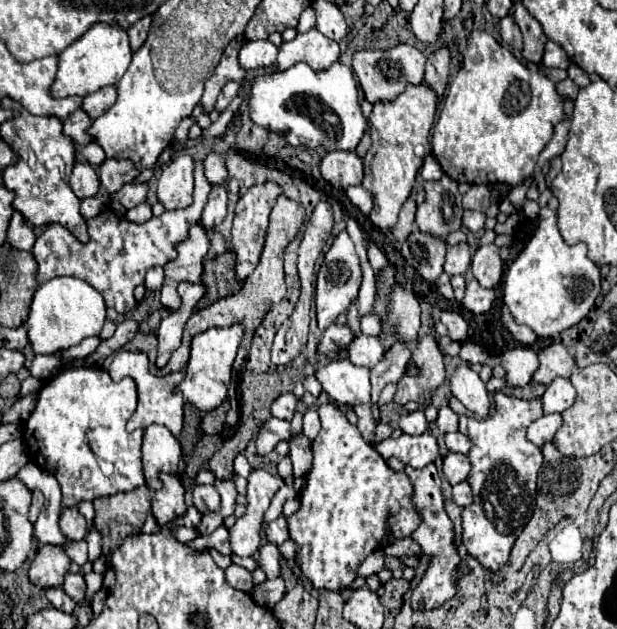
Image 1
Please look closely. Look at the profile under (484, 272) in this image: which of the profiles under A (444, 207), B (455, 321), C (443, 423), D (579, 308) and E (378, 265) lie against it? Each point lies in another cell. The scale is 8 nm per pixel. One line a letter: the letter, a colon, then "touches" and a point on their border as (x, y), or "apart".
A: apart
B: apart
C: apart
D: touches (502, 276)
E: apart

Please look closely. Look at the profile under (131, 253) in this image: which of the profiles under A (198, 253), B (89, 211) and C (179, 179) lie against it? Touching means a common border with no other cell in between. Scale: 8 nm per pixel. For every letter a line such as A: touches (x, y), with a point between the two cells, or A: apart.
A: touches (180, 241)
B: touches (97, 214)
C: touches (193, 192)

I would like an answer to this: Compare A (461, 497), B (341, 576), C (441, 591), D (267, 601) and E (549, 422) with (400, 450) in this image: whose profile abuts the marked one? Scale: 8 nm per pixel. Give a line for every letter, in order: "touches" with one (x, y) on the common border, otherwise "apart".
A: apart
B: touches (378, 452)
C: touches (419, 468)
D: apart
E: apart

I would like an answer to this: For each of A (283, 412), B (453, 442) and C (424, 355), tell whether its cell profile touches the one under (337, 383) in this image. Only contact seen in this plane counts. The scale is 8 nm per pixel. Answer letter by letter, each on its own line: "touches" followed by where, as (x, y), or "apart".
A: apart
B: apart
C: apart

